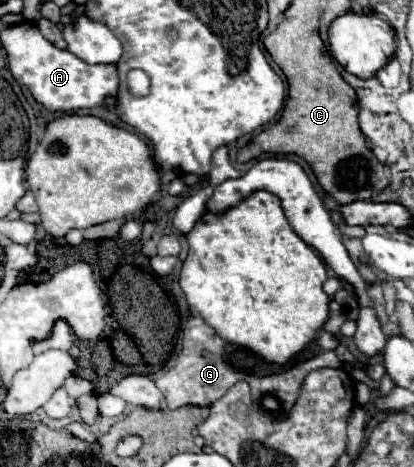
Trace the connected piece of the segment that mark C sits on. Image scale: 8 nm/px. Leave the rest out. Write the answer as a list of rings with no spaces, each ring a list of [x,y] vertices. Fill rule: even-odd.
[[[285,18],[275,32],[265,36],[263,40],[267,52],[283,70],[289,82],[289,98],[285,102],[281,118],[269,126],[267,130],[259,132],[245,148],[239,150],[237,160],[247,162],[251,158],[259,158],[261,154],[295,154],[301,156],[311,170],[315,172],[321,188],[331,194],[339,204],[349,204],[355,200],[371,200],[375,198],[387,184],[389,178],[385,174],[385,166],[375,158],[367,140],[359,128],[359,98],[357,92],[341,78],[337,72],[329,50],[325,48],[323,40],[319,38],[319,24],[315,22],[301,22],[299,18]]]

